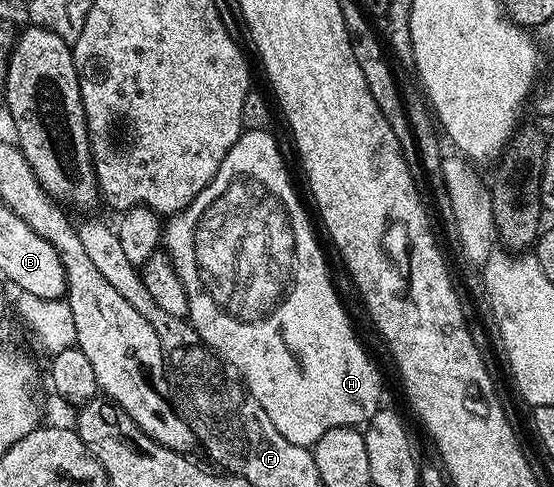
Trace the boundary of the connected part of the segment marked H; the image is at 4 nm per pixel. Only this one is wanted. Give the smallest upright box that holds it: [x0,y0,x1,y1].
[161,130,380,449]

